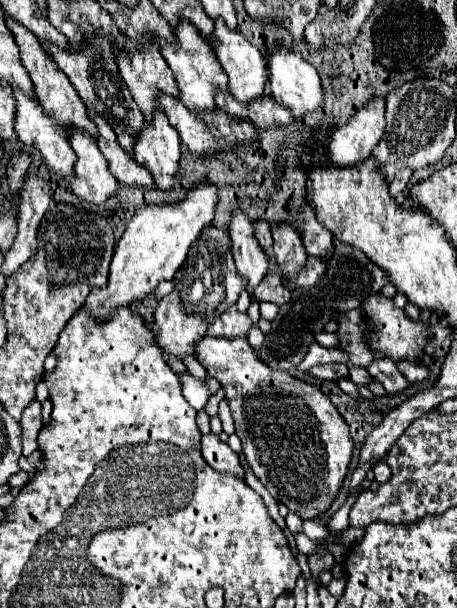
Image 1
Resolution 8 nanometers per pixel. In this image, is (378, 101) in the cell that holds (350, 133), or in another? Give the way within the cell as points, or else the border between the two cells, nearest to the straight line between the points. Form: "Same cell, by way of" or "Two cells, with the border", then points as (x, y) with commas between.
Same cell, by way of (364, 131)

